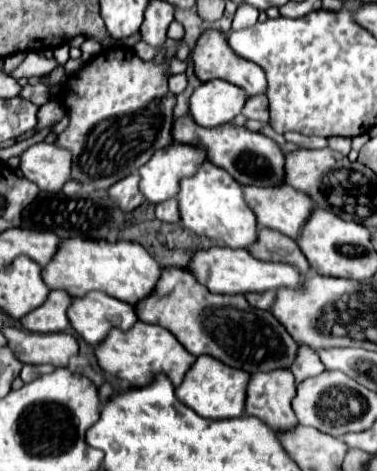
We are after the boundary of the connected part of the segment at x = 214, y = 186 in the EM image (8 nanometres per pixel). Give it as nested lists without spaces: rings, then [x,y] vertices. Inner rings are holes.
[[[204,161],[192,177],[184,177],[180,181],[178,209],[182,225],[196,235],[222,241],[226,247],[232,249],[248,247],[250,243],[256,241],[256,231],[258,231],[256,217],[244,201],[242,187],[234,183],[234,179],[226,175],[226,171],[212,165],[210,161]]]

